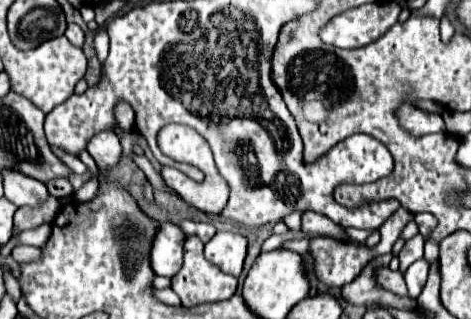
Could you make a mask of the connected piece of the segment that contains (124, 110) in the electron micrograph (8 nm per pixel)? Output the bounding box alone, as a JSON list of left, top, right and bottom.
[116,103,135,131]

